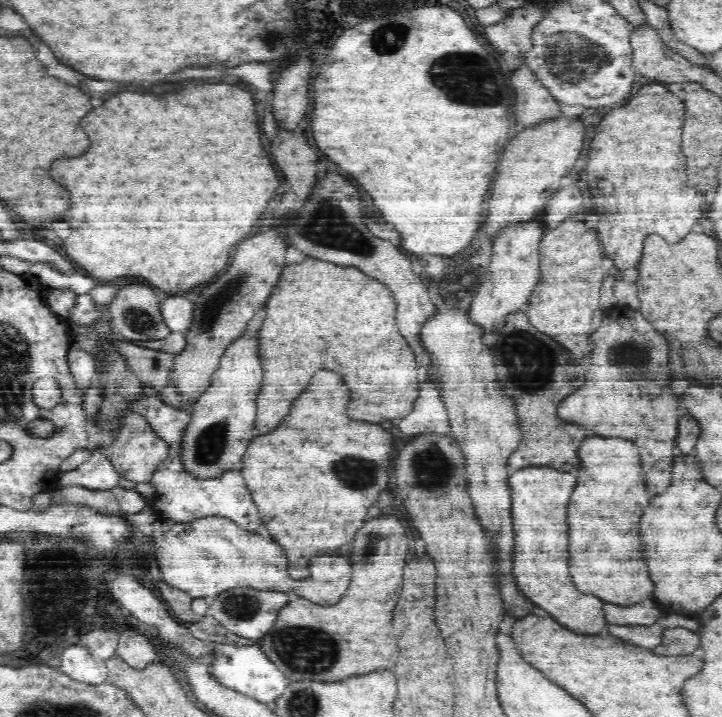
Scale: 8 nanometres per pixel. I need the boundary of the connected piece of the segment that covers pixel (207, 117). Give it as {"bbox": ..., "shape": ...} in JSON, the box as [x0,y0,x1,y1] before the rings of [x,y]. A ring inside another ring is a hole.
{"bbox":[50,82,278,292],"shape":[[[208,82],[182,84],[162,94],[122,90],[92,108],[80,126],[92,142],[88,152],[54,160],[50,174],[72,194],[64,218],[102,220],[100,230],[92,224],[76,228],[64,244],[67,256],[96,279],[108,281],[132,274],[170,292],[206,282],[228,264],[232,248],[250,236],[268,200],[276,194],[278,174],[262,146],[260,118],[250,90]]]}

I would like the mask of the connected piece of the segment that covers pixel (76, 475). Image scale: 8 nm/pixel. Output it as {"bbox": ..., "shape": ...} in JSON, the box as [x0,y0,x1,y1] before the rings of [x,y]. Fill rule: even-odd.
{"bbox":[58,452,121,490],"shape":[[[96,452],[80,466],[71,471],[60,471],[58,486],[83,486],[90,490],[111,490],[120,482],[121,474],[116,472],[104,456]]]}

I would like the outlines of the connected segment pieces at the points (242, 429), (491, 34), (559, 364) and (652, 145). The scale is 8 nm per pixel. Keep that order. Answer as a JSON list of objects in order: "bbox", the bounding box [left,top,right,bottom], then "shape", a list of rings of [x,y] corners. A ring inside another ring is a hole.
[{"bbox":[179,333,262,480],"shape":[[[245,333],[226,348],[209,388],[189,412],[190,420],[183,428],[179,445],[179,459],[182,468],[196,480],[220,478],[225,472],[239,469],[246,446],[254,438],[254,402],[262,380],[254,342],[255,336]]]},{"bbox":[485,4,538,57],"shape":[[[523,4],[512,10],[506,22],[485,28],[487,42],[496,48],[497,53],[507,51],[514,56],[524,57],[531,49],[531,30],[538,21],[537,10]]]},{"bbox":[491,309,594,468],"shape":[[[514,309],[505,316],[506,322],[498,324],[498,338],[492,344],[491,351],[496,359],[496,380],[501,387],[514,399],[517,420],[521,430],[521,439],[507,462],[512,468],[522,468],[530,465],[554,466],[562,464],[578,464],[578,446],[582,438],[594,436],[592,430],[568,424],[558,420],[556,406],[564,396],[576,392],[584,382],[584,366],[574,364],[574,358],[566,346],[560,346],[558,340],[538,332],[526,312]]]},{"bbox":[586,80,700,269],"shape":[[[654,80],[640,87],[626,104],[612,108],[596,126],[586,168],[592,200],[600,212],[596,232],[604,240],[606,254],[614,258],[614,264],[620,269],[637,266],[642,240],[646,234],[660,232],[662,236],[666,236],[666,240],[680,240],[700,218],[700,204],[696,204],[694,192],[684,192],[684,188],[688,188],[688,182],[682,182],[688,176],[688,164],[682,152],[686,111],[685,101],[668,90],[666,83]]]}]

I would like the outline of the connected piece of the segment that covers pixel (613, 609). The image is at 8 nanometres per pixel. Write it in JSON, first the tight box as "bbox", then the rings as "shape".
{"bbox":[602,600,662,626],"shape":[[[644,600],[634,606],[616,606],[610,602],[602,602],[602,610],[607,625],[616,626],[650,626],[662,614],[660,606],[656,606],[654,600]]]}

